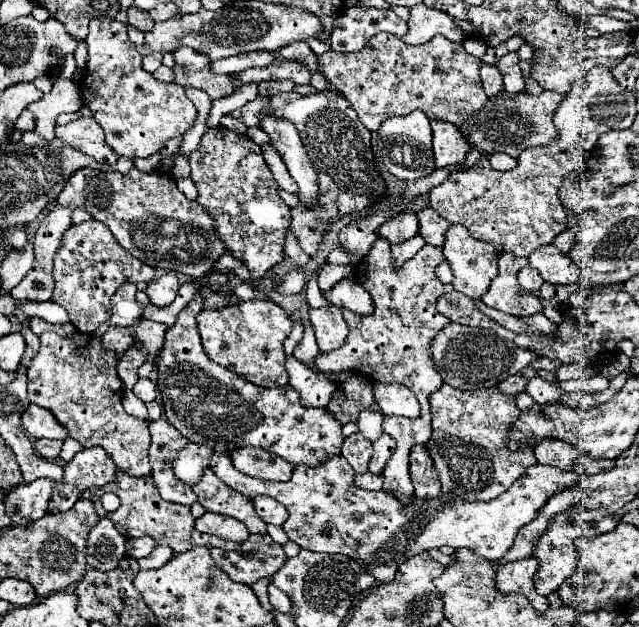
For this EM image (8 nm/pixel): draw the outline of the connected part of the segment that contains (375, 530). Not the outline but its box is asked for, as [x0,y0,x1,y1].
[211,453,579,583]

